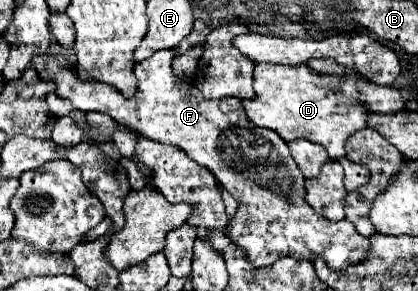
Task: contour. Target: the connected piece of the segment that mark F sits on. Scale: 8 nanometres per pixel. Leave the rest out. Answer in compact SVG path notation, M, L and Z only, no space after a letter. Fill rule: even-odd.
M161 50L161 52L155 52L151 58L143 60L139 66L135 66L139 92L133 98L123 98L113 86L107 86L107 84L79 82L79 76L75 74L75 70L67 68L65 60L59 56L45 54L39 58L33 58L33 64L39 66L39 72L43 74L43 78L51 78L51 82L57 84L55 92L59 92L61 98L71 100L71 104L77 110L109 114L117 124L123 124L135 132L141 132L143 136L151 140L167 142L181 148L193 162L207 168L219 180L219 184L225 190L229 190L233 198L239 202L239 210L235 218L229 220L227 230L231 234L231 240L247 252L247 258L257 268L269 266L283 256L291 256L295 260L307 260L307 262L313 262L315 256L321 256L331 270L345 270L347 266L365 262L369 258L369 240L361 236L349 220L331 222L327 218L319 218L319 214L315 214L311 206L307 206L305 190L303 190L305 178L301 170L295 166L285 140L281 140L279 134L275 134L273 130L255 126L247 118L239 100L235 98L205 100L203 94L195 86L187 82L179 82L179 78L171 74L171 58L173 58L171 50Z

